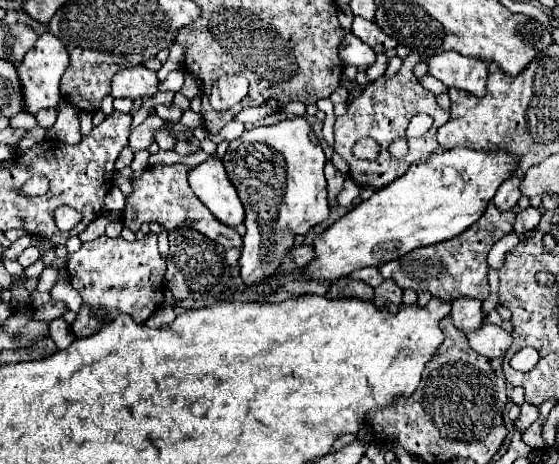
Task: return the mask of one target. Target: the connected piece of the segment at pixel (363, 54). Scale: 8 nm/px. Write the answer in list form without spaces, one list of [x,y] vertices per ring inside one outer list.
[[[346,33],[338,49],[340,49],[340,59],[344,65],[370,67],[376,59],[376,53],[366,43],[362,43],[354,33]]]

